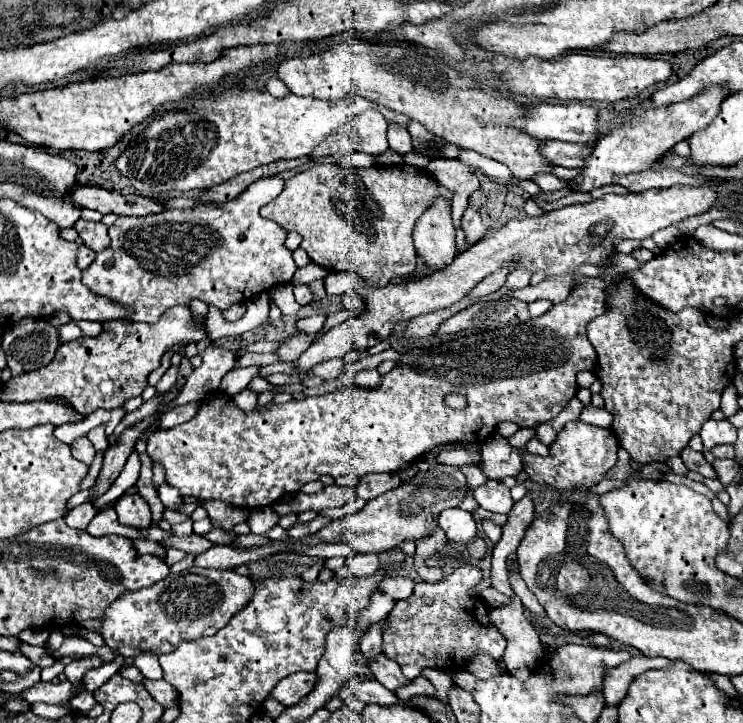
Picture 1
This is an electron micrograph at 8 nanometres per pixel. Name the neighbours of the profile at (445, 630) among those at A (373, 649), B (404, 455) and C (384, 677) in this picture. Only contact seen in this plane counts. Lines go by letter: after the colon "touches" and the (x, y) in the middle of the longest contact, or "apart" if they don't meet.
A: touches (381, 635)
B: apart
C: touches (398, 664)

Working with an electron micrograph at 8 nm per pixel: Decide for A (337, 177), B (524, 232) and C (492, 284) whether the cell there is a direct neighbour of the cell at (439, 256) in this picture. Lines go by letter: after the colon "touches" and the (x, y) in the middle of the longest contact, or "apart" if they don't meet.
A: touches (419, 218)
B: touches (448, 265)
C: apart

